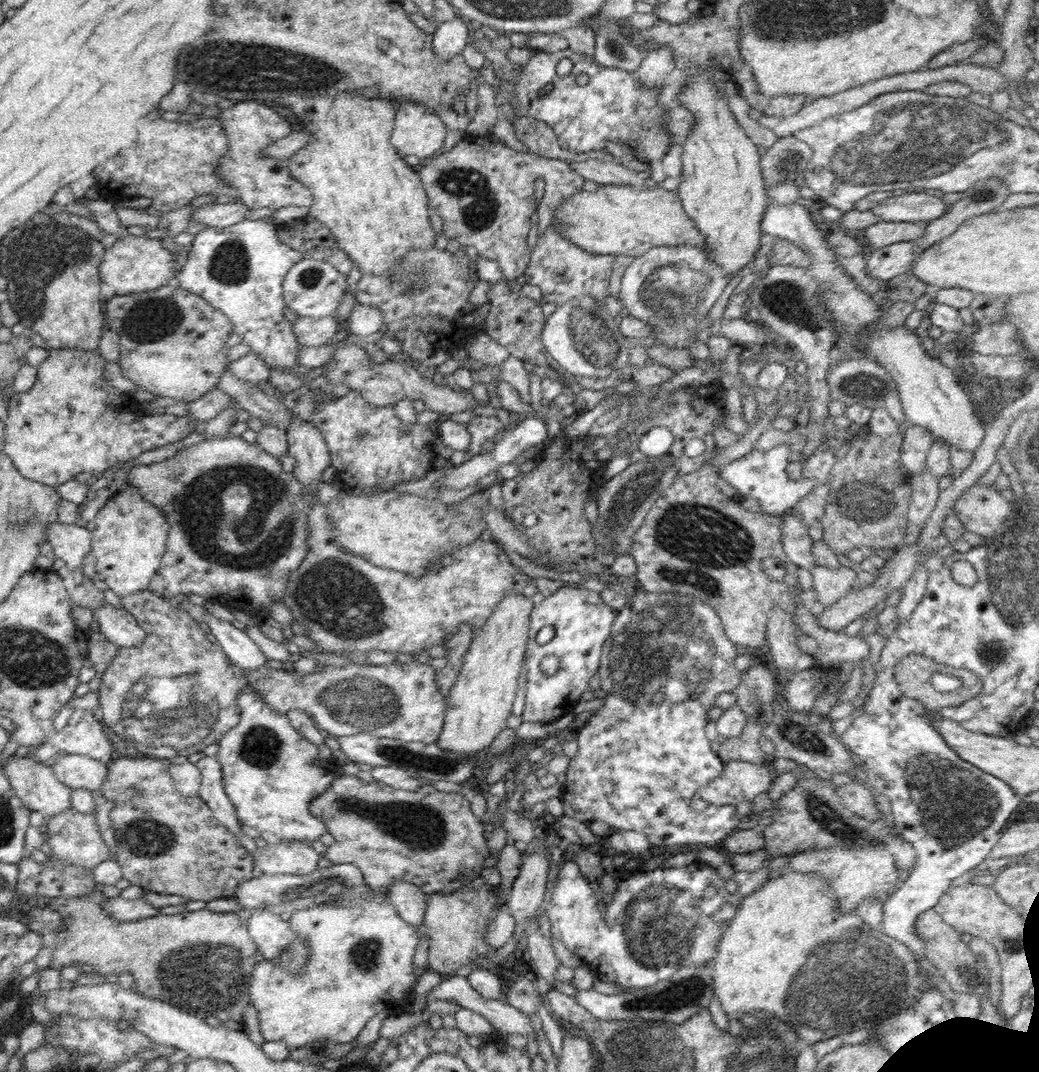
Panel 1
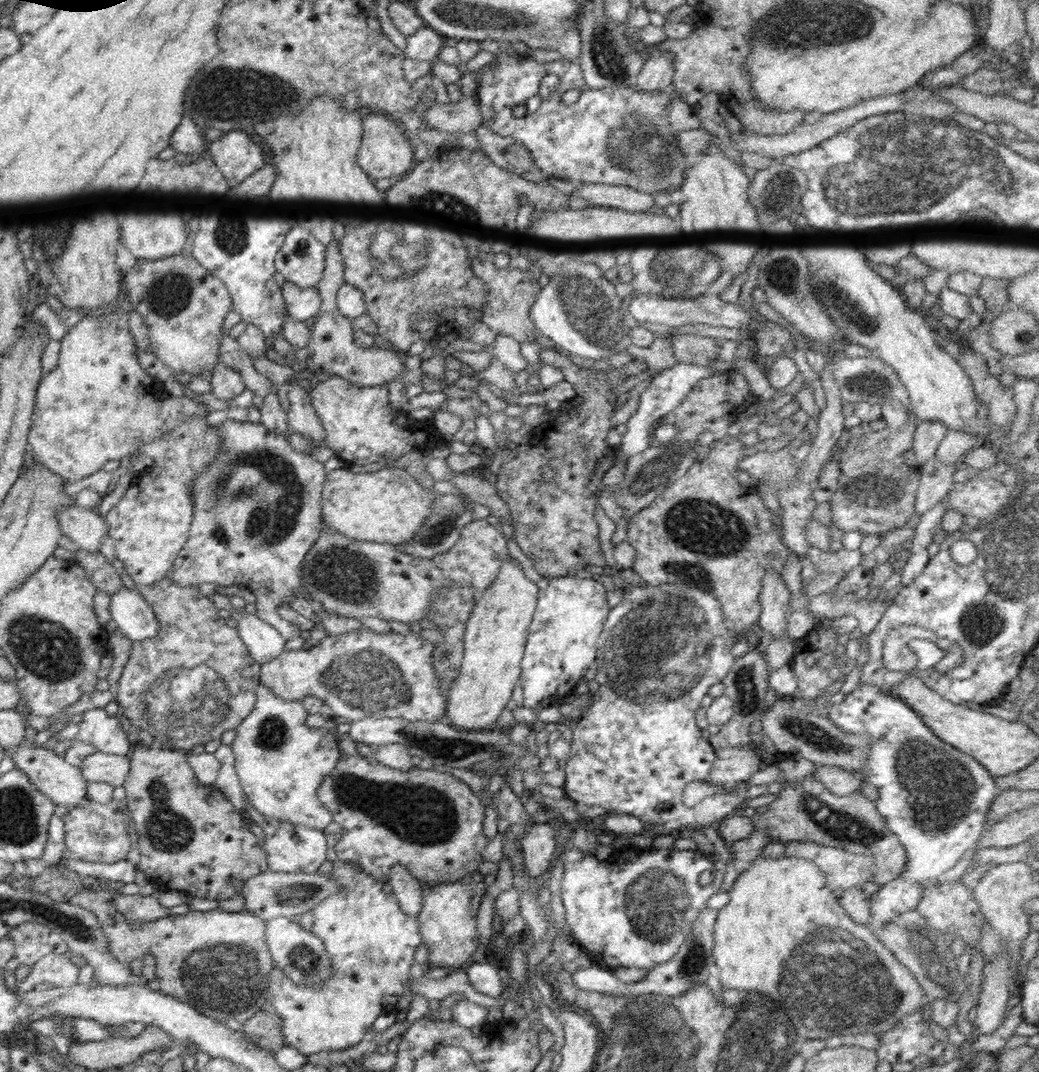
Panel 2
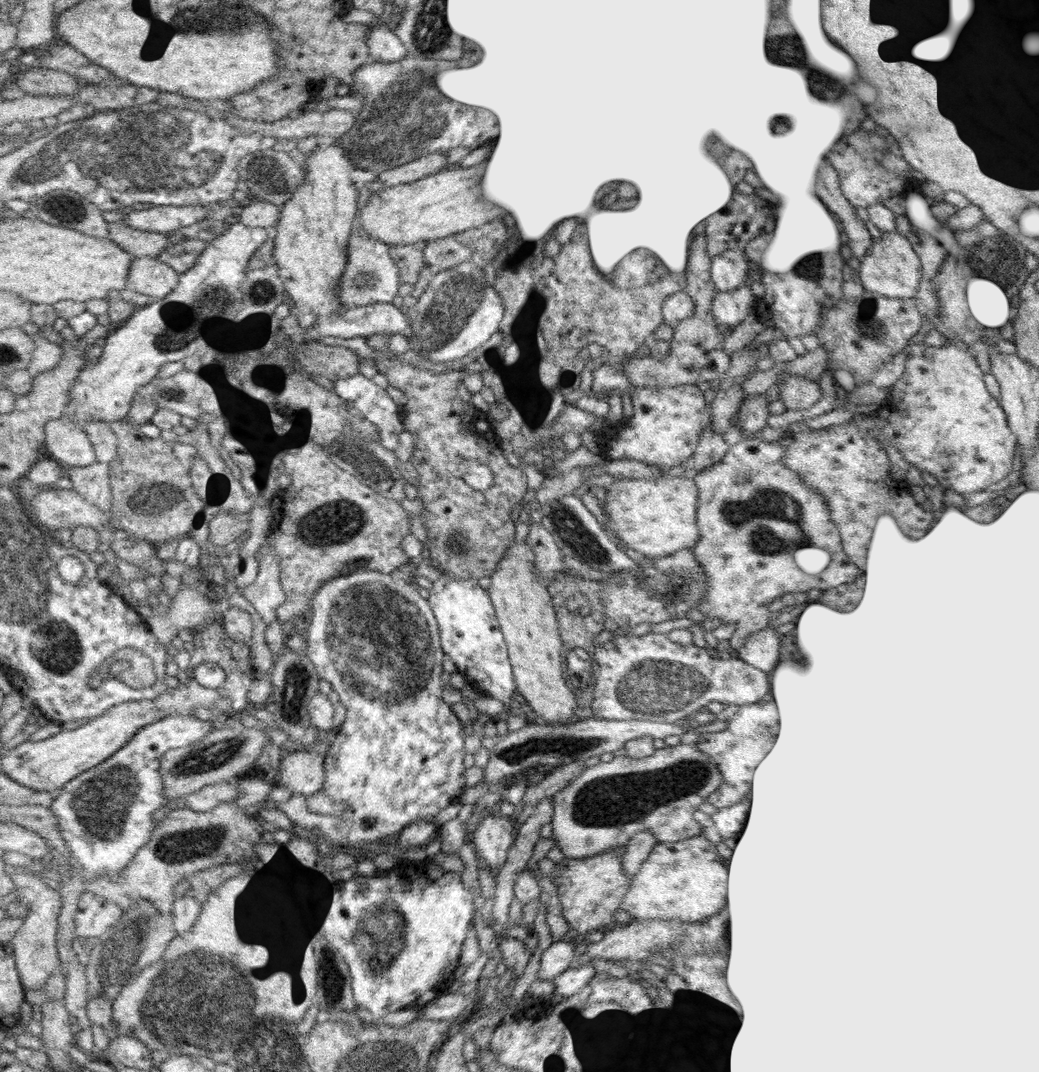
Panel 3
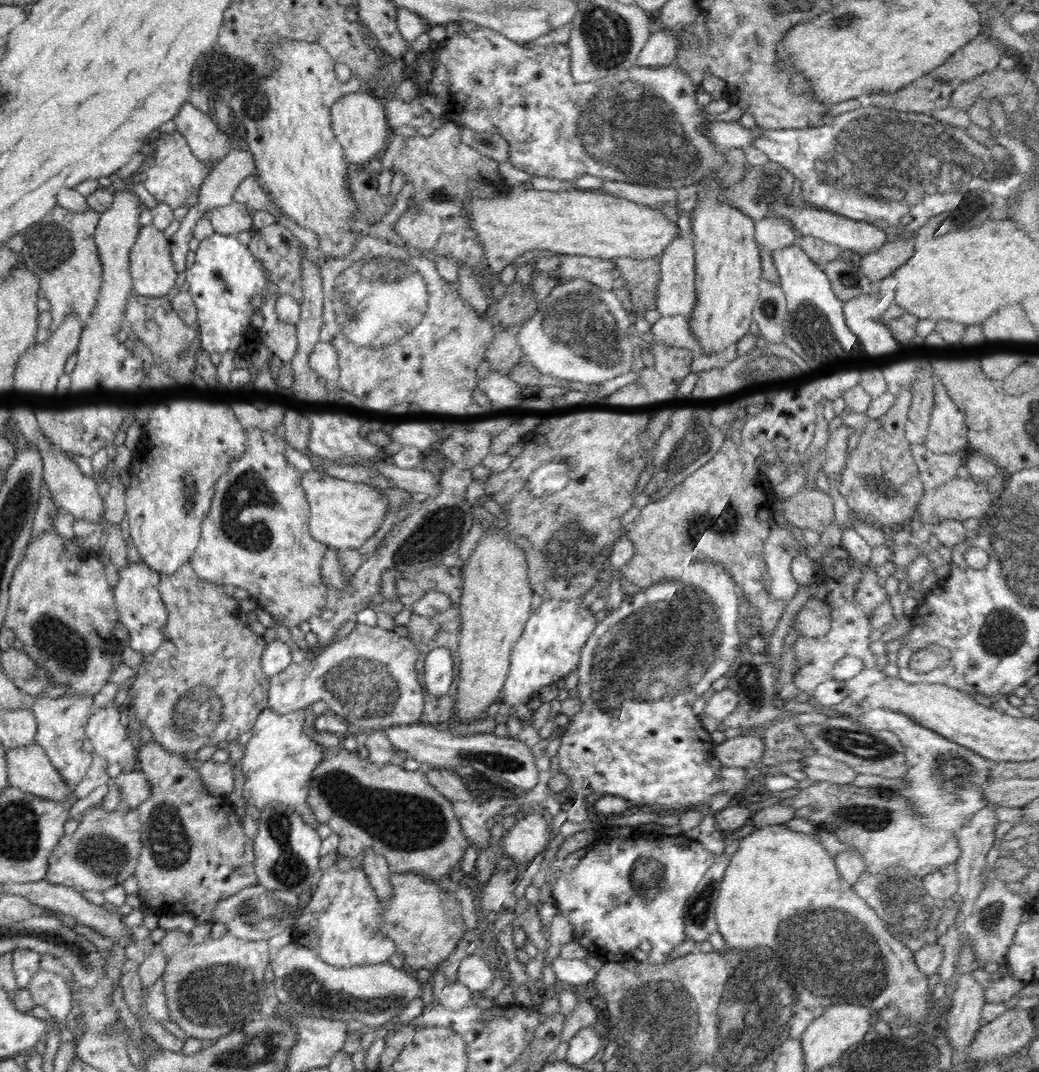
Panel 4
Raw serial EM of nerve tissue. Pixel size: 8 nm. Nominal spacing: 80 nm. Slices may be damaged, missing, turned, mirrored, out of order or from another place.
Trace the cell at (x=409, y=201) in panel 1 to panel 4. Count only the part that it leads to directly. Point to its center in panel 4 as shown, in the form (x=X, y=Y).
(x=288, y=125)

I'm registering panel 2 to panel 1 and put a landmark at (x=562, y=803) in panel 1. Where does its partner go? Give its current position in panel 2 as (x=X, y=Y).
(x=564, y=791)

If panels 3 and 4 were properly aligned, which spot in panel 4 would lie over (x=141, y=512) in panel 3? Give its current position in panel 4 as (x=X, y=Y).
(x=893, y=502)

